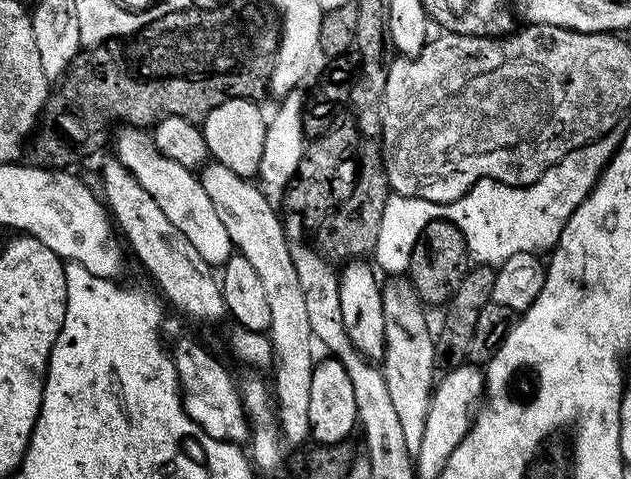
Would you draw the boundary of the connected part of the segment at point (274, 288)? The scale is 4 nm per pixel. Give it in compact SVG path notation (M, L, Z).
M212 161L200 173L204 191L212 201L216 213L226 221L226 230L230 235L233 248L252 263L252 271L260 275L264 283L264 293L268 295L268 309L272 311L268 336L273 345L273 360L276 362L272 397L276 402L277 424L280 433L294 445L302 445L310 437L308 419L308 390L312 387L312 371L316 357L310 354L312 336L308 323L307 304L304 301L303 288L292 261L292 245L286 238L283 218L278 218L276 210L270 206L257 184L247 178L236 175L231 168Z

